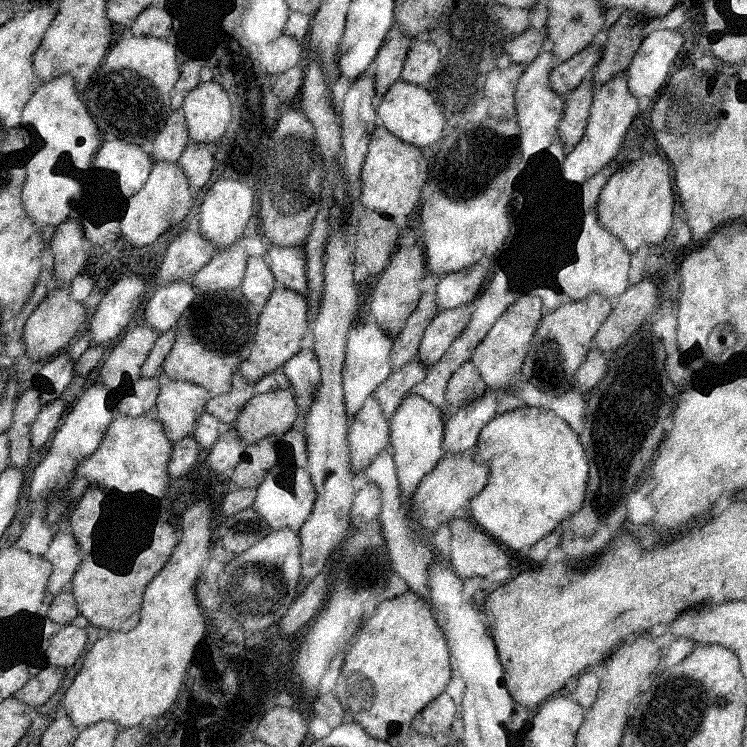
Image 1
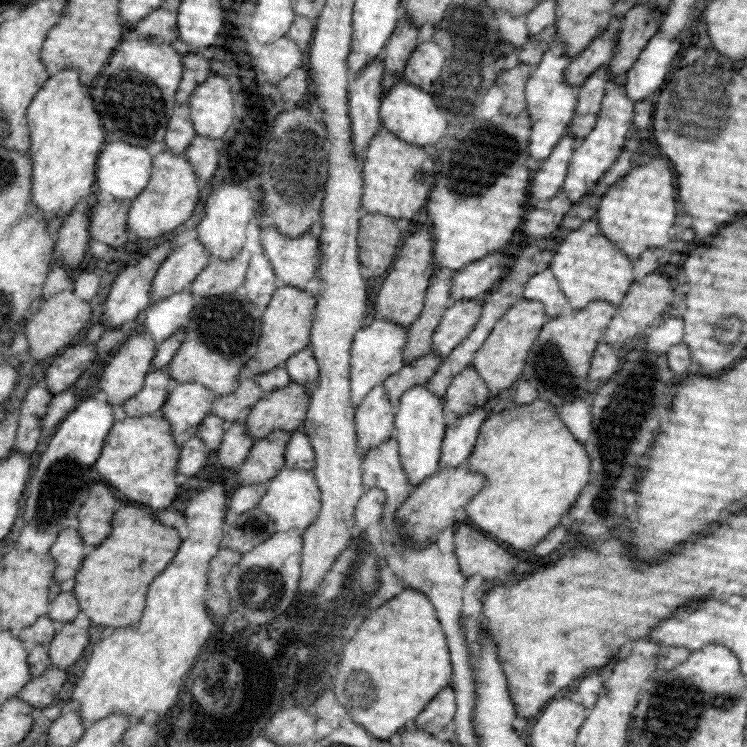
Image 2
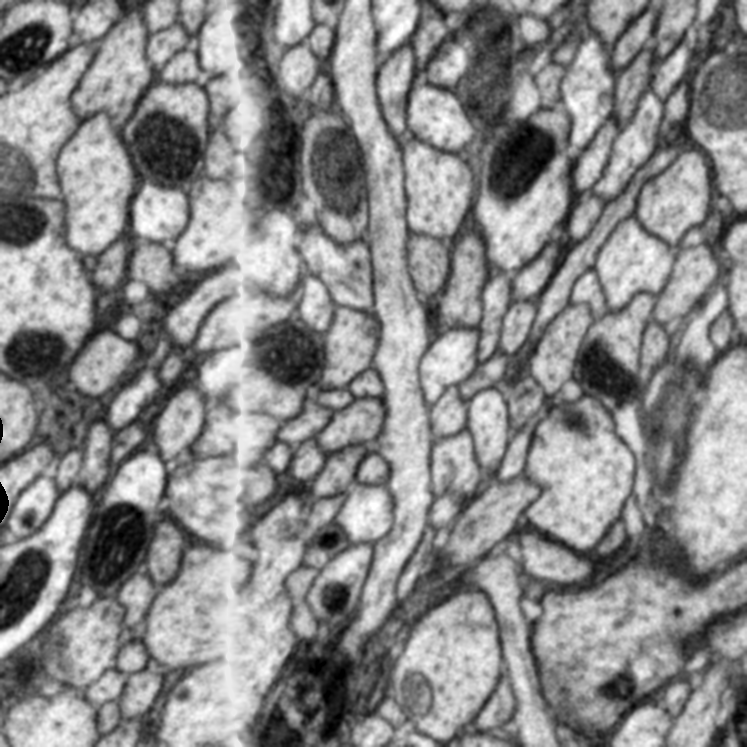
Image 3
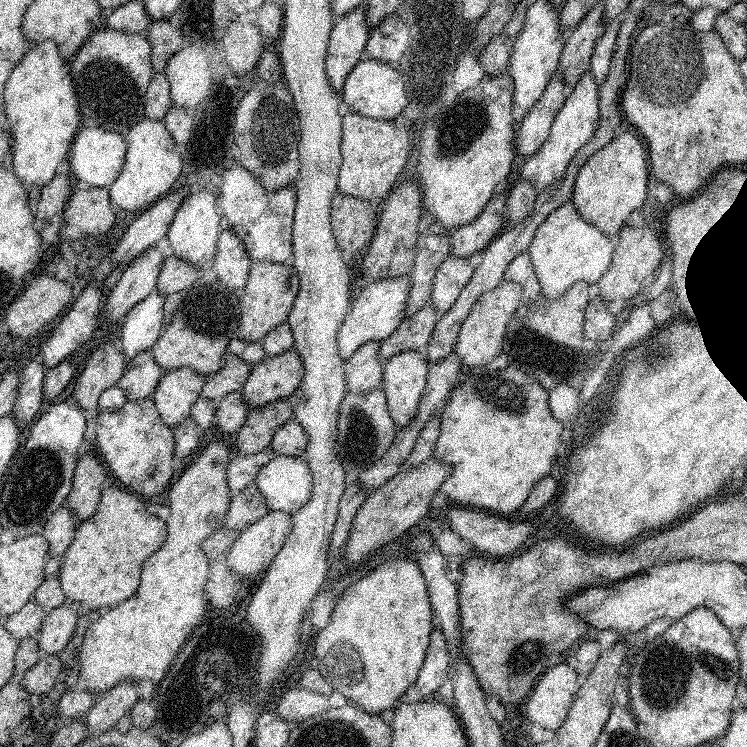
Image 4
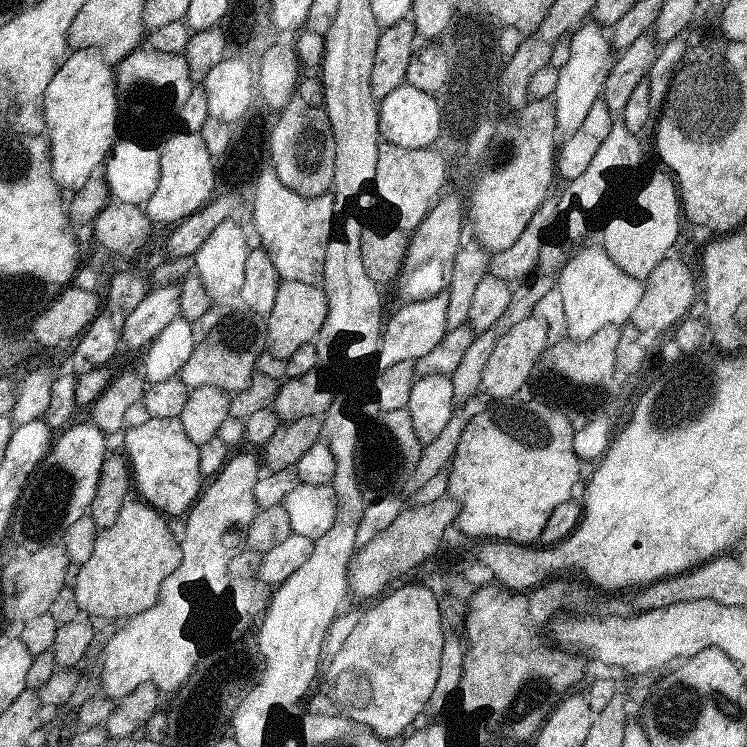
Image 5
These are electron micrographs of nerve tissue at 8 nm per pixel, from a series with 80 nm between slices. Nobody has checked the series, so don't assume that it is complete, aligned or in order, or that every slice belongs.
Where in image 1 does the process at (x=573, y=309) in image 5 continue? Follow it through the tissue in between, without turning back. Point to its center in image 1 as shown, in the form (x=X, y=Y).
(x=590, y=260)

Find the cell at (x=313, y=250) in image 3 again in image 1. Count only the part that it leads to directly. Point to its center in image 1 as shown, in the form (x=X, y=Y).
(x=289, y=264)

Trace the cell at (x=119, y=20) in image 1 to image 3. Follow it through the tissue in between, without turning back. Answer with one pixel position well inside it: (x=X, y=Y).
(x=163, y=46)

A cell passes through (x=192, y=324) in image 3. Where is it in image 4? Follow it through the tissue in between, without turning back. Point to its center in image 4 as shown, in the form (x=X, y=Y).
(x=149, y=228)

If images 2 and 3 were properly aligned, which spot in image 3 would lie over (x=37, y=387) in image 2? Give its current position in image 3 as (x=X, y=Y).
(x=89, y=432)

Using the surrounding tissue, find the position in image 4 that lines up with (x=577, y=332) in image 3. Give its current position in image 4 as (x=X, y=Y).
(x=505, y=304)

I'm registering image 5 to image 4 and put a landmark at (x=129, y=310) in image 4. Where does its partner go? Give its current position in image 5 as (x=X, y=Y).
(x=155, y=326)

